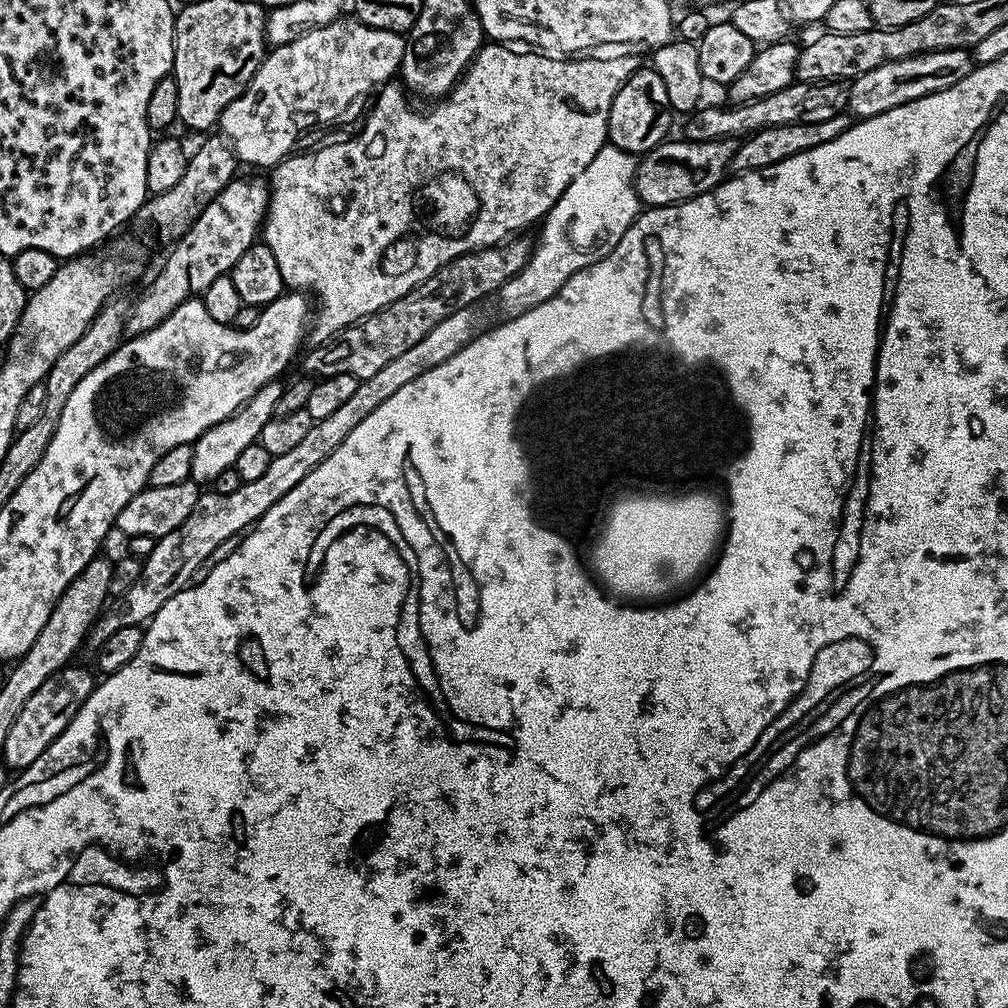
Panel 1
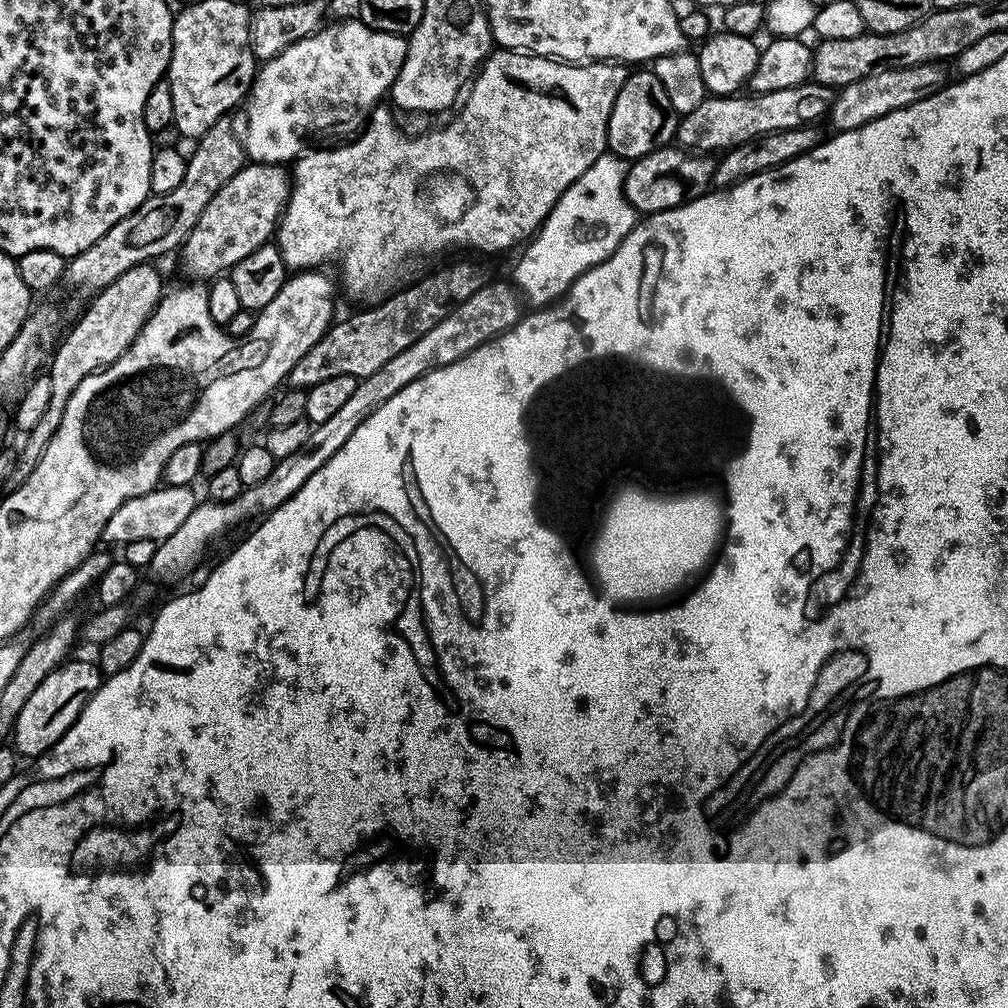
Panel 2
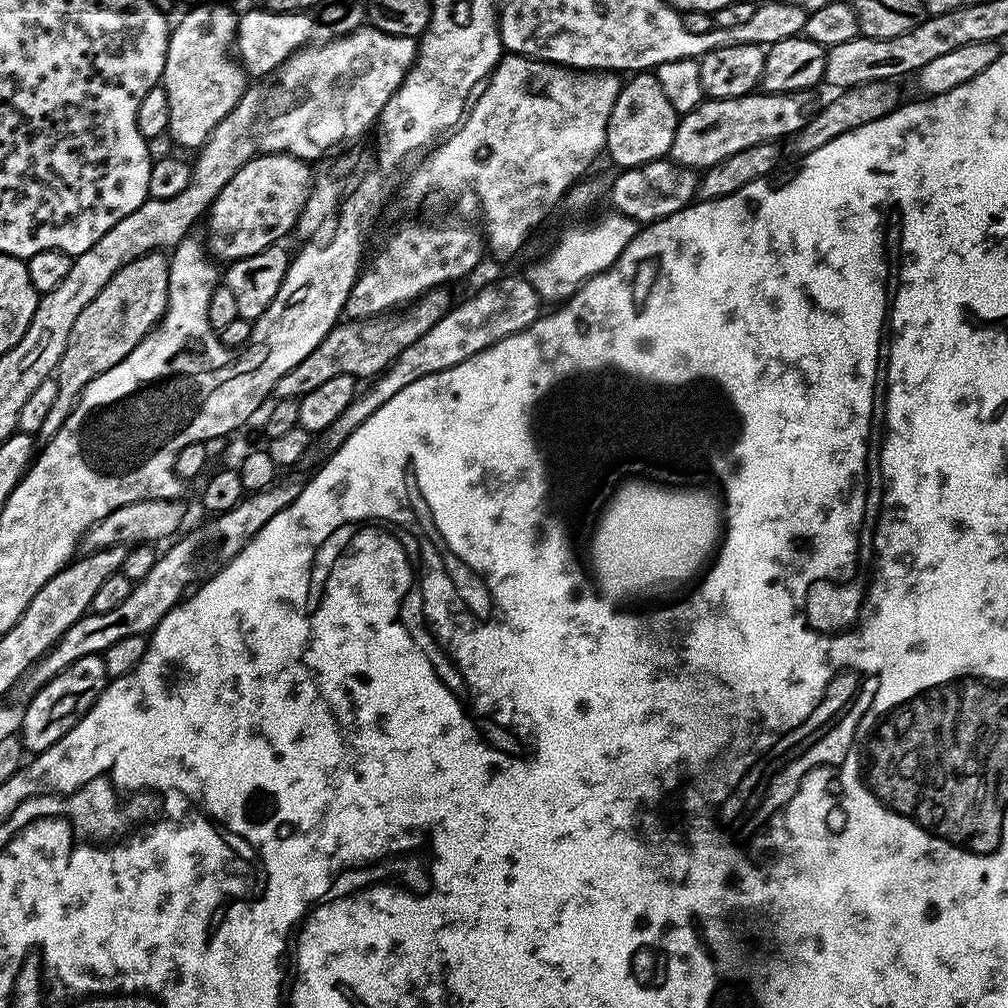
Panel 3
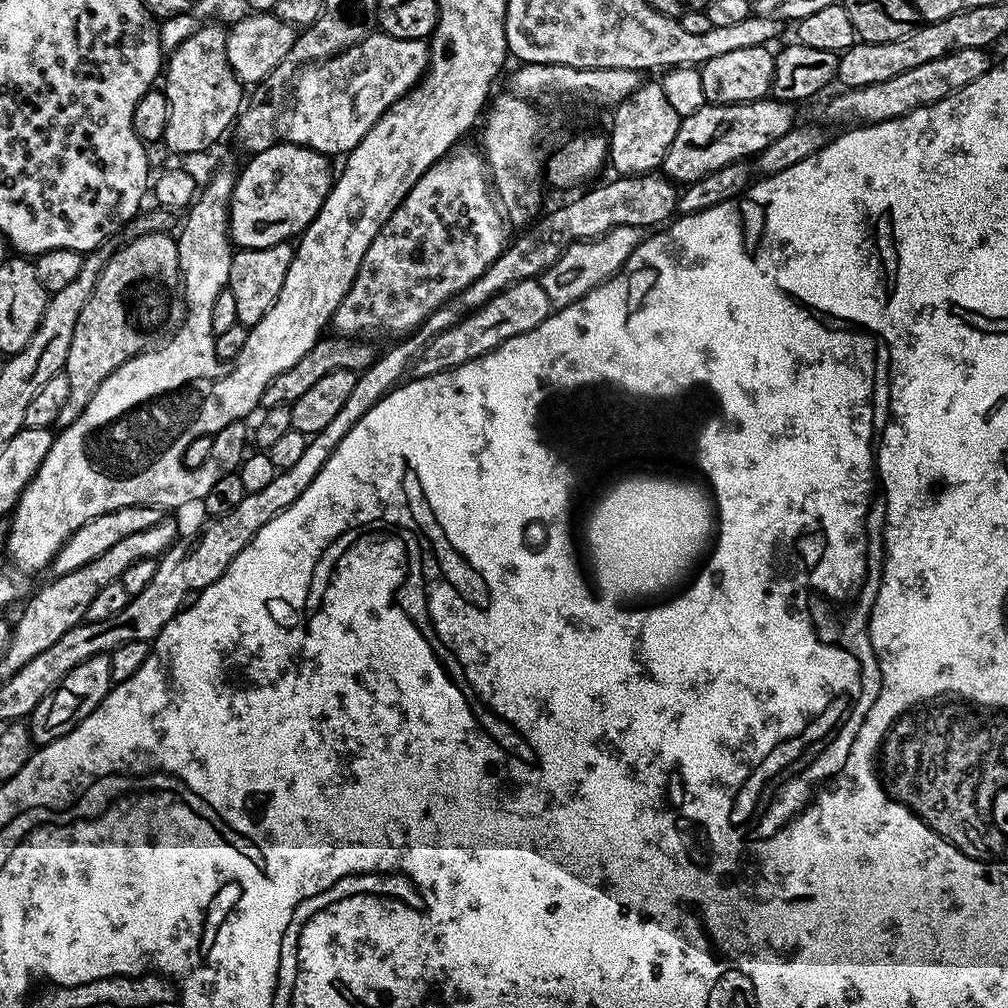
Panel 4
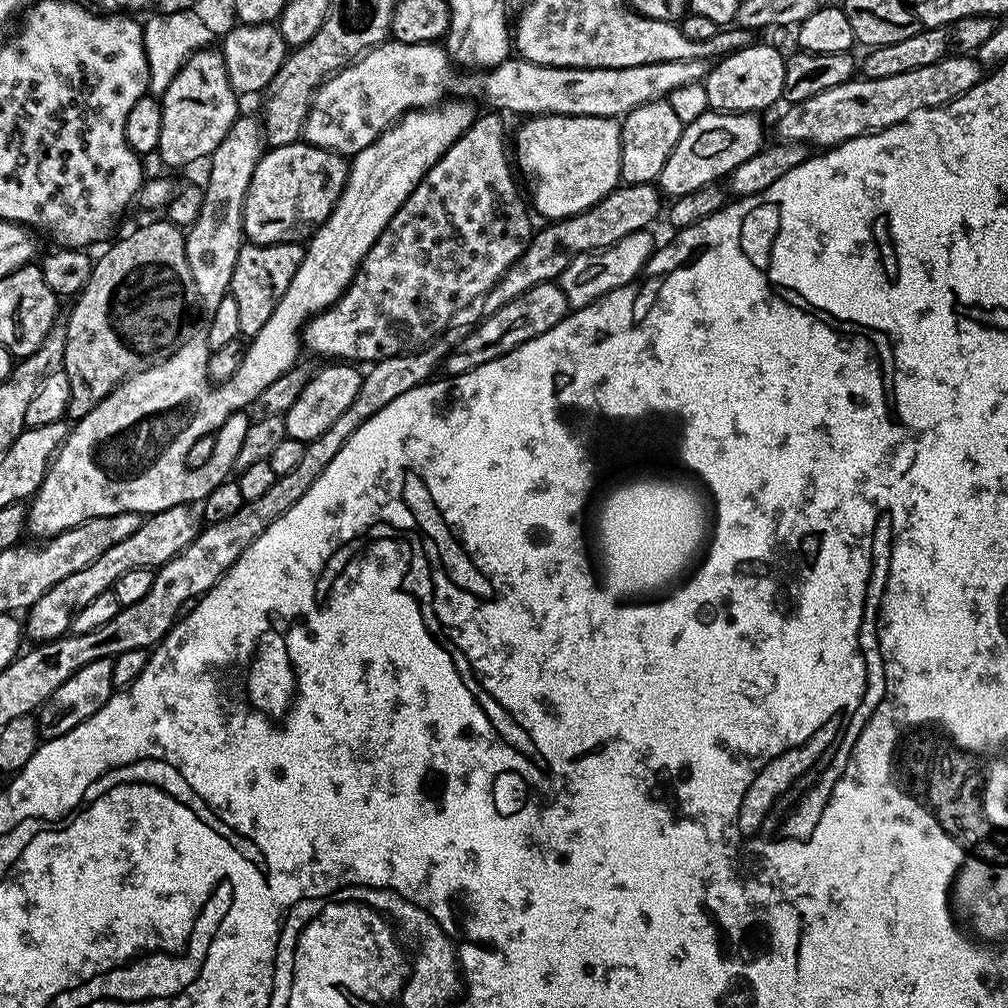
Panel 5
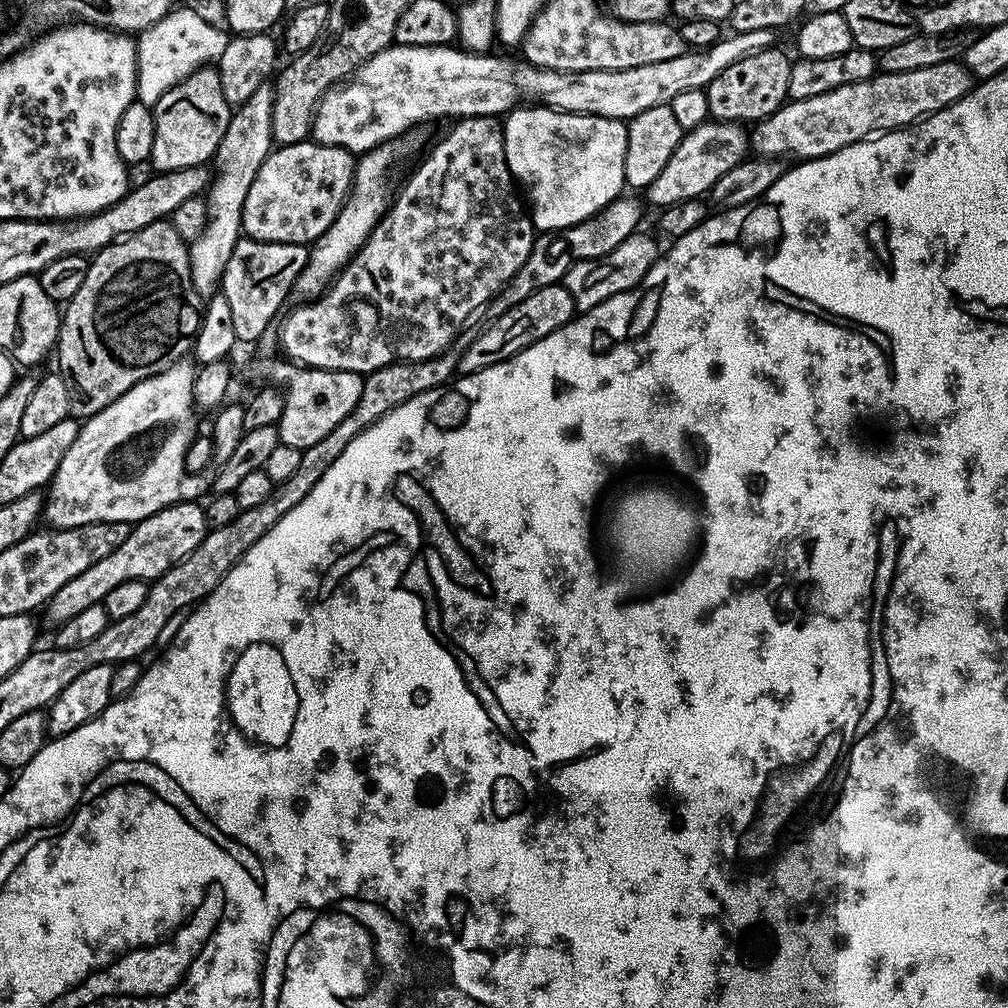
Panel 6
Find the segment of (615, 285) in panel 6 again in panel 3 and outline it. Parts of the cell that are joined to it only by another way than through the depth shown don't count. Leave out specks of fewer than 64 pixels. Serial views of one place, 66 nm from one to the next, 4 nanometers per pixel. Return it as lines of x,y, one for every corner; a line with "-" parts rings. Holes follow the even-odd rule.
611,214
604,216
597,224
588,224
585,228
568,228
560,236
560,241
552,248
545,260
536,264
530,273
534,290
541,301
556,300
563,302
572,297
586,281
607,270
616,261
628,243
636,237
638,225
629,216

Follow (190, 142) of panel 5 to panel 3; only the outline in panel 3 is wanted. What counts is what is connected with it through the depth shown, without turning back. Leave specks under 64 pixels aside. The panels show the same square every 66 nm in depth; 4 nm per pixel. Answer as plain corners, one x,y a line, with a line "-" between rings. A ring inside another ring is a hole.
200,4
197,8
192,8
180,21
175,21
174,27
171,29
168,38
168,49
166,50
166,66
162,77
162,87
166,90
166,98
170,98
170,122
168,123
167,132
172,135
173,145
184,148
193,148
199,150
210,138
210,134
214,130
214,126
218,126
218,122
222,122
222,118
226,118
226,114
230,114
230,110
234,110
234,106
242,98
246,87
246,73
240,66
240,61
234,55
234,45
236,43
236,22
238,16
231,7
224,4

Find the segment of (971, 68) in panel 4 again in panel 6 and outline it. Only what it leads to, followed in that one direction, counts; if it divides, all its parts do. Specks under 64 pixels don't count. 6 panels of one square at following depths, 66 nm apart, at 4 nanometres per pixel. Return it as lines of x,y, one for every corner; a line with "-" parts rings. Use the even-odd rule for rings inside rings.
956,60
902,74
877,74
869,80
838,86
814,98
788,100
781,104
777,112
751,129
750,148
757,157
796,156
792,158
797,161
813,160
877,134
907,128
909,124
958,102
972,87
972,74

